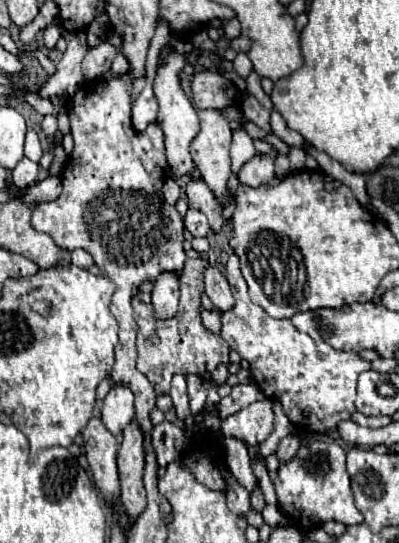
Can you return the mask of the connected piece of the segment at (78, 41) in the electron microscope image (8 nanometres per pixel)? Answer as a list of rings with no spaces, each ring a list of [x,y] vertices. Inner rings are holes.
[[[84,31],[64,33],[64,39],[68,43],[68,49],[64,51],[62,61],[56,65],[58,67],[56,75],[48,77],[46,83],[40,87],[40,91],[38,91],[40,97],[60,95],[60,97],[70,99],[84,81],[82,71],[80,71],[80,63],[84,59],[84,55],[90,51],[90,47],[86,43],[86,33]]]

